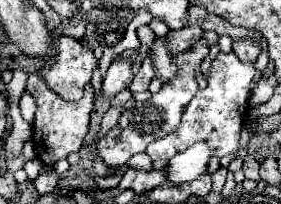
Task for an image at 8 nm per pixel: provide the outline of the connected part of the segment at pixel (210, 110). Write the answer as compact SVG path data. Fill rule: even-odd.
M219 53L215 57L215 61L211 63L211 71L207 75L207 87L201 89L193 99L191 103L187 105L187 109L183 111L183 117L181 117L181 123L179 127L171 133L171 135L165 135L163 139L157 139L155 143L151 143L147 147L147 155L153 159L153 161L169 161L173 155L189 149L193 143L197 141L205 141L209 147L211 147L211 155L215 157L225 157L225 155L231 155L237 151L239 147L239 135L241 135L241 129L243 129L243 117L247 115L247 99L249 99L249 93L251 93L251 83L259 81L261 79L261 73L255 71L253 63L243 63L239 61L239 57L235 53Z

